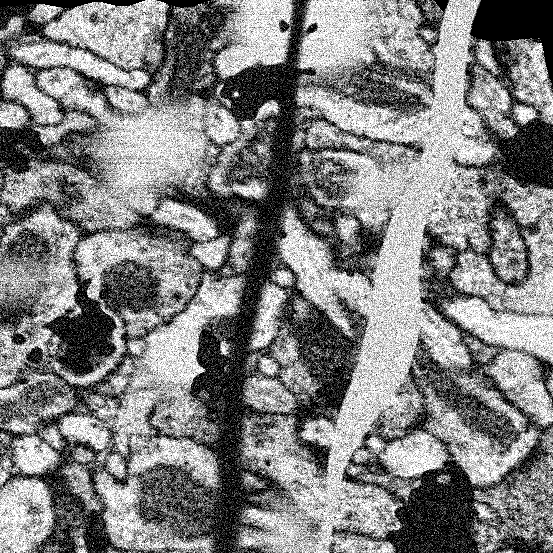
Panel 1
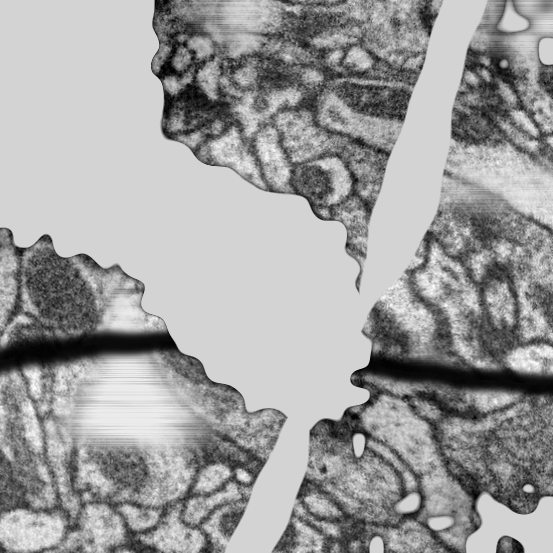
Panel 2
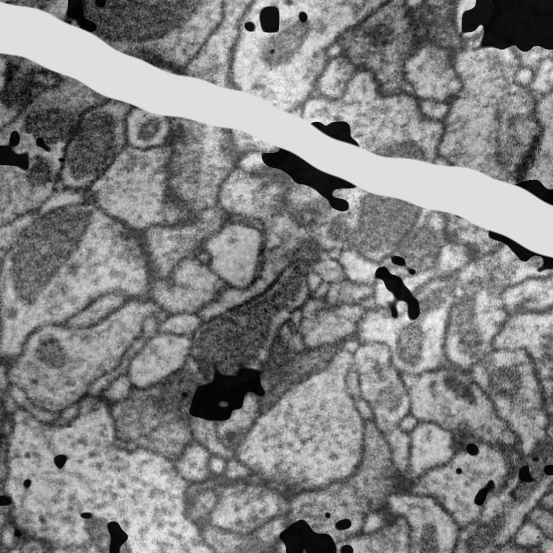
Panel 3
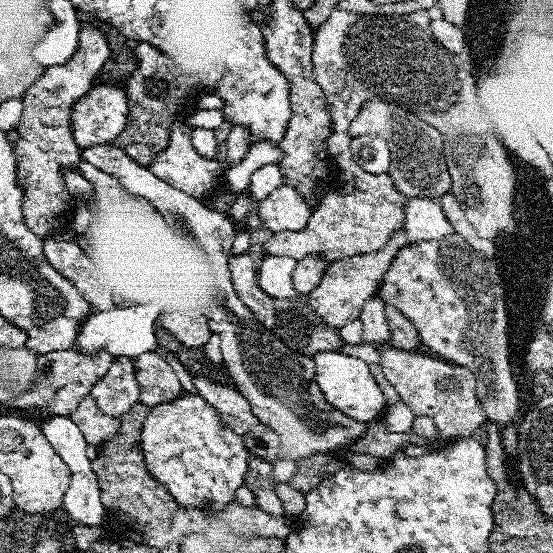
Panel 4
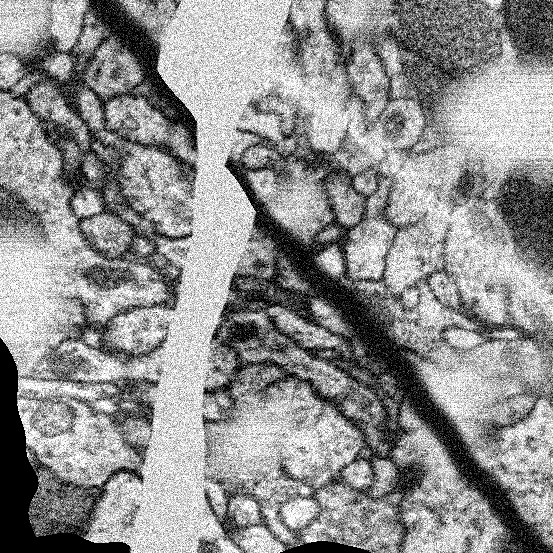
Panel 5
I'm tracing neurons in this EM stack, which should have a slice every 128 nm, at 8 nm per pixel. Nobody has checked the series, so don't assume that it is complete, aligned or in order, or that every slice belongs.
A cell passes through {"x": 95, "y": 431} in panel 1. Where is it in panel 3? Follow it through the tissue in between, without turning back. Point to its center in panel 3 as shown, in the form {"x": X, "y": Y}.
{"x": 430, "y": 445}

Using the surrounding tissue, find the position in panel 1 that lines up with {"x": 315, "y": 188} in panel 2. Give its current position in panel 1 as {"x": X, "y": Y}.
{"x": 340, "y": 187}

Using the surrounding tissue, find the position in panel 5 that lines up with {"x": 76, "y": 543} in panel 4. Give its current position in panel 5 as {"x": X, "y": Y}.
{"x": 126, "y": 510}

